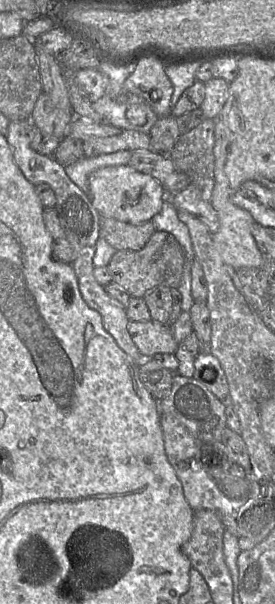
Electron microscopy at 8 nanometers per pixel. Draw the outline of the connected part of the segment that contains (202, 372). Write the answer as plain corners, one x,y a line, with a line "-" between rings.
198,353
194,361
192,378
210,391
225,407
233,405
227,378
220,362
213,354

